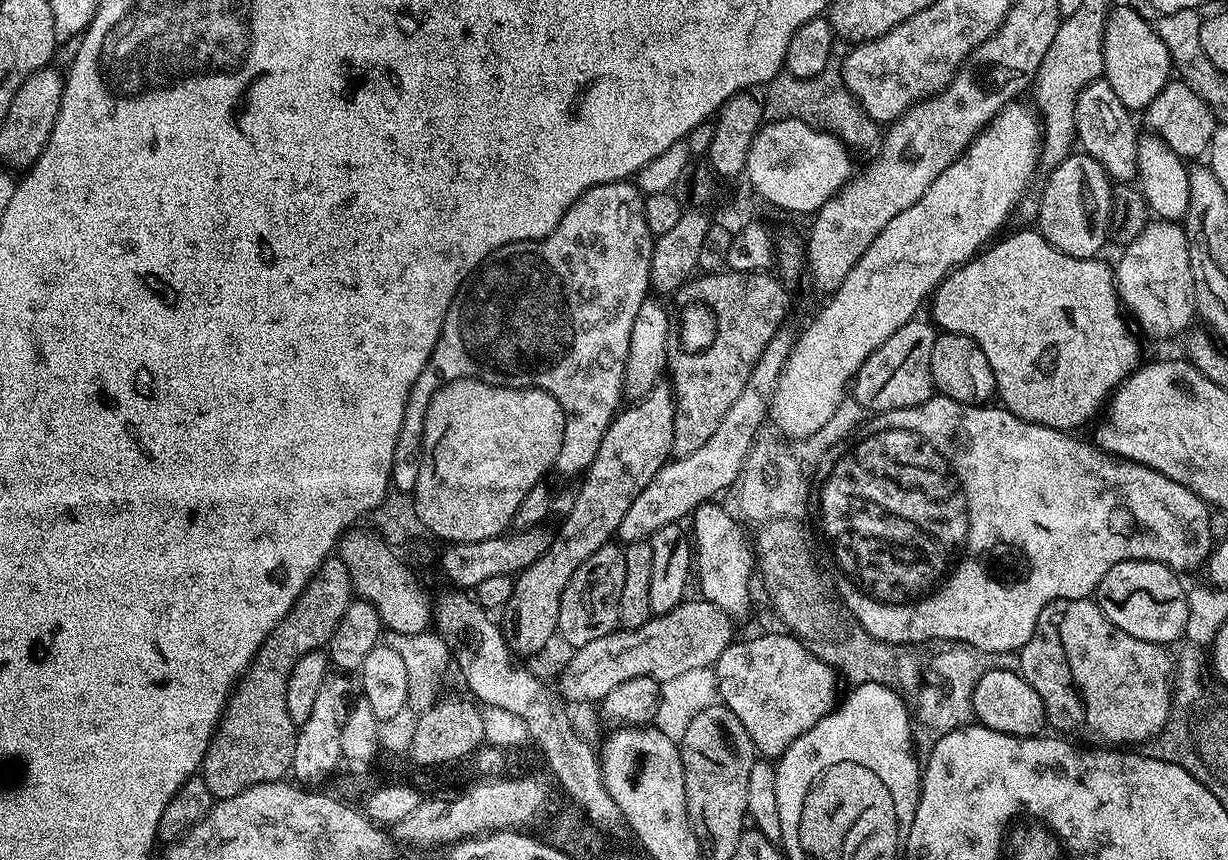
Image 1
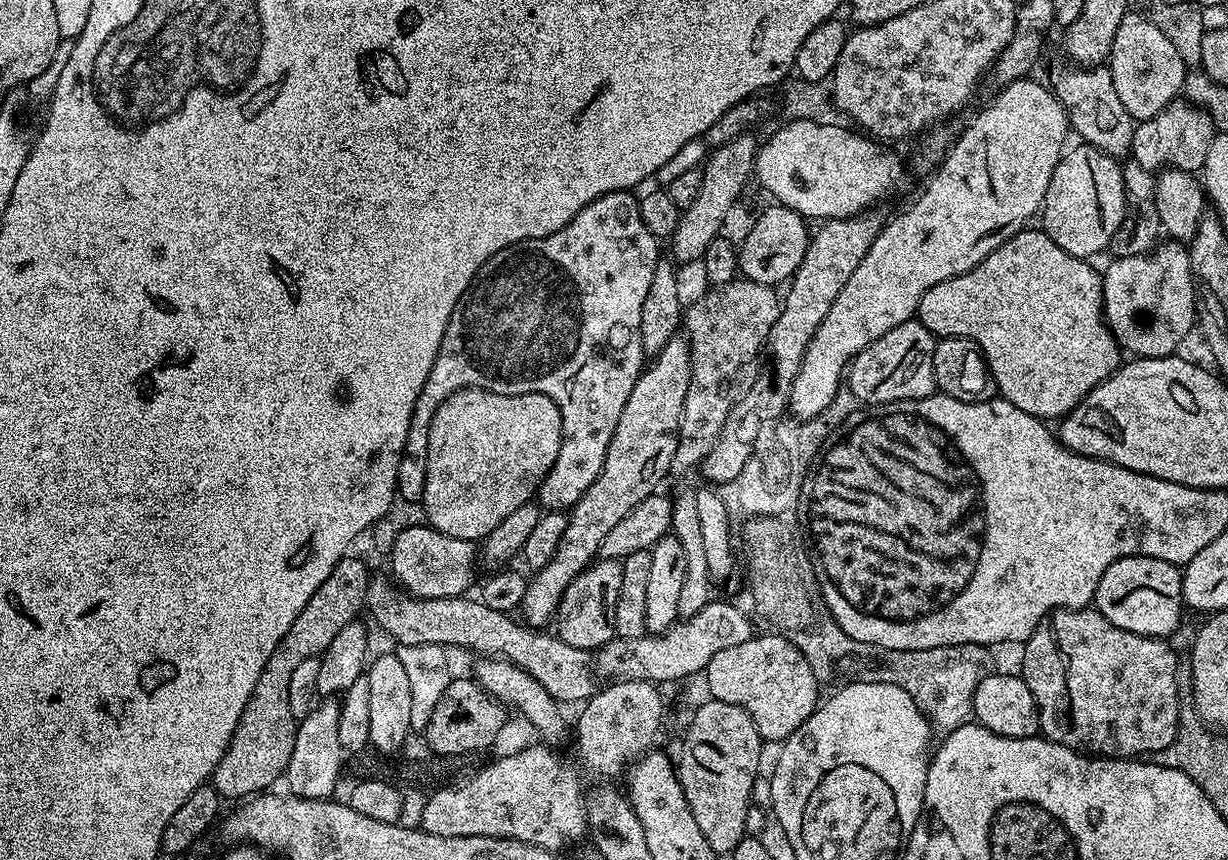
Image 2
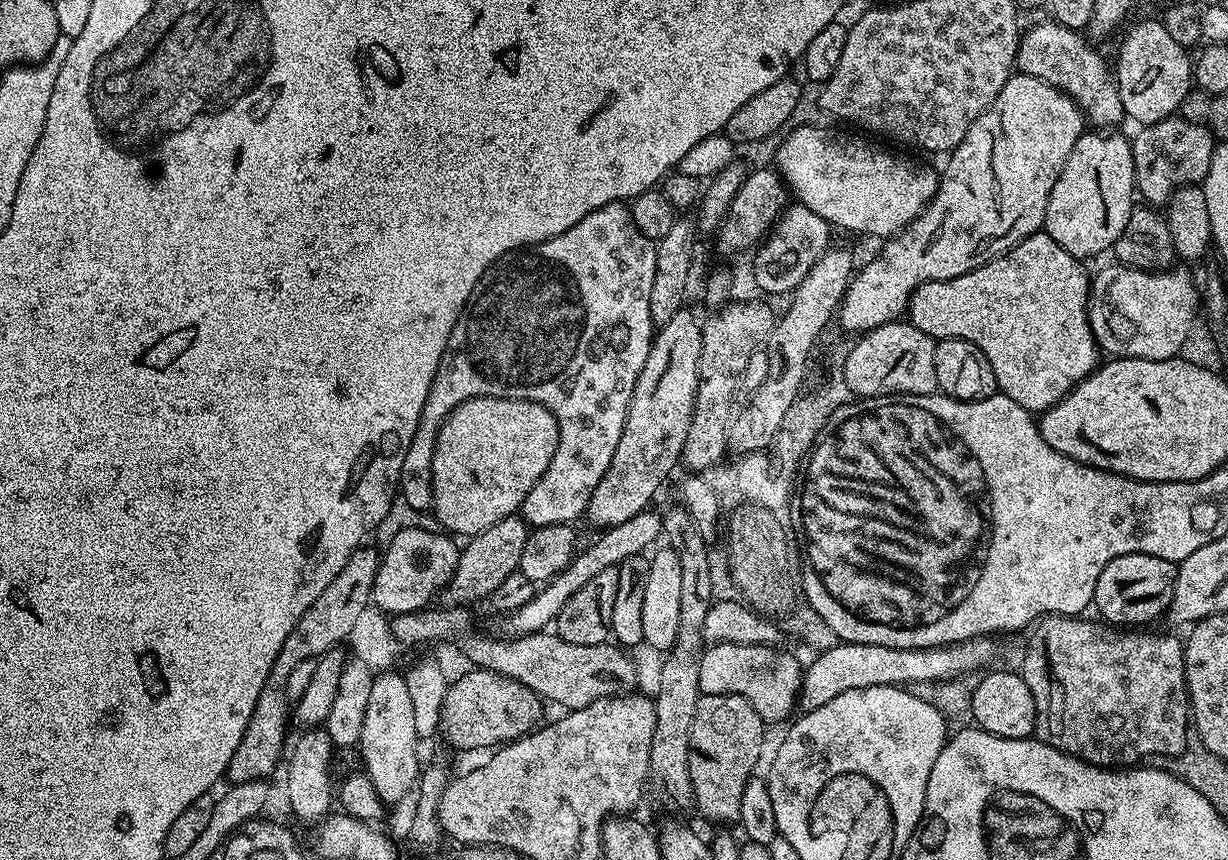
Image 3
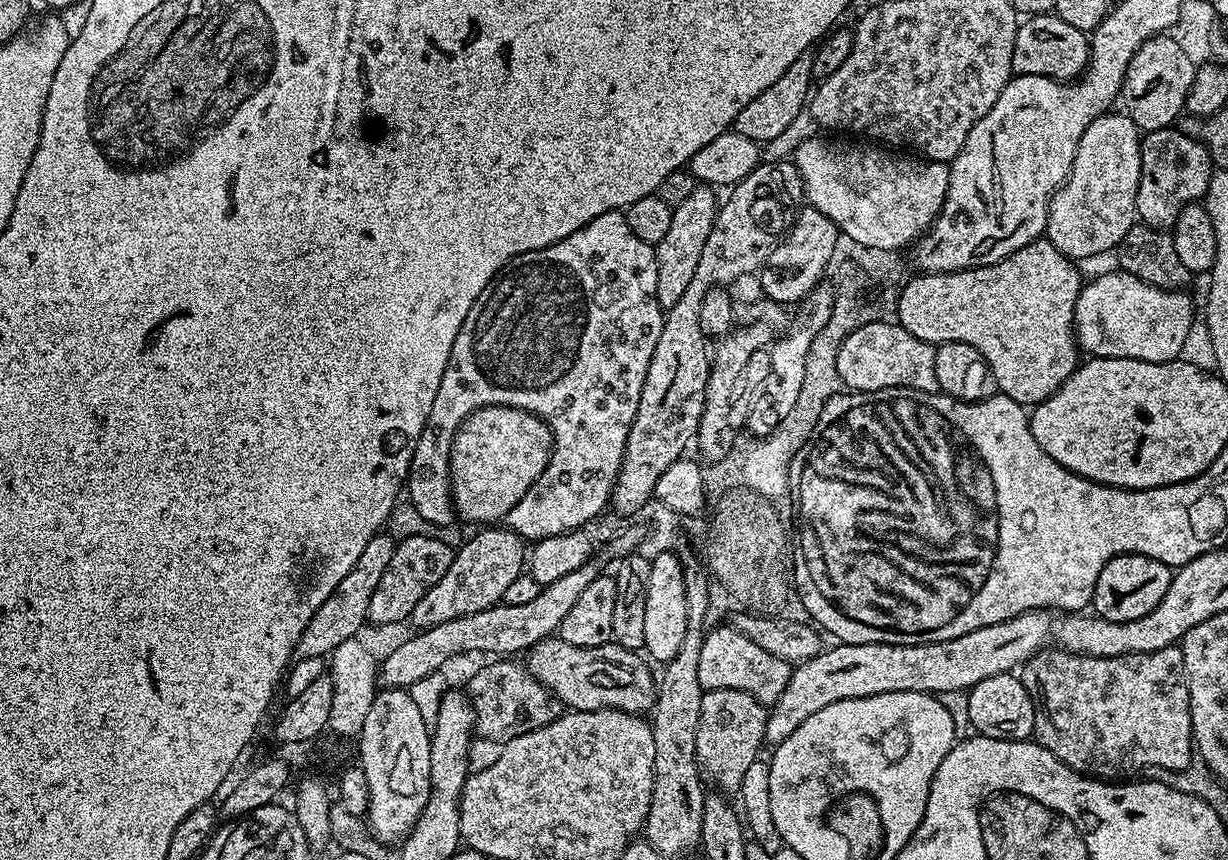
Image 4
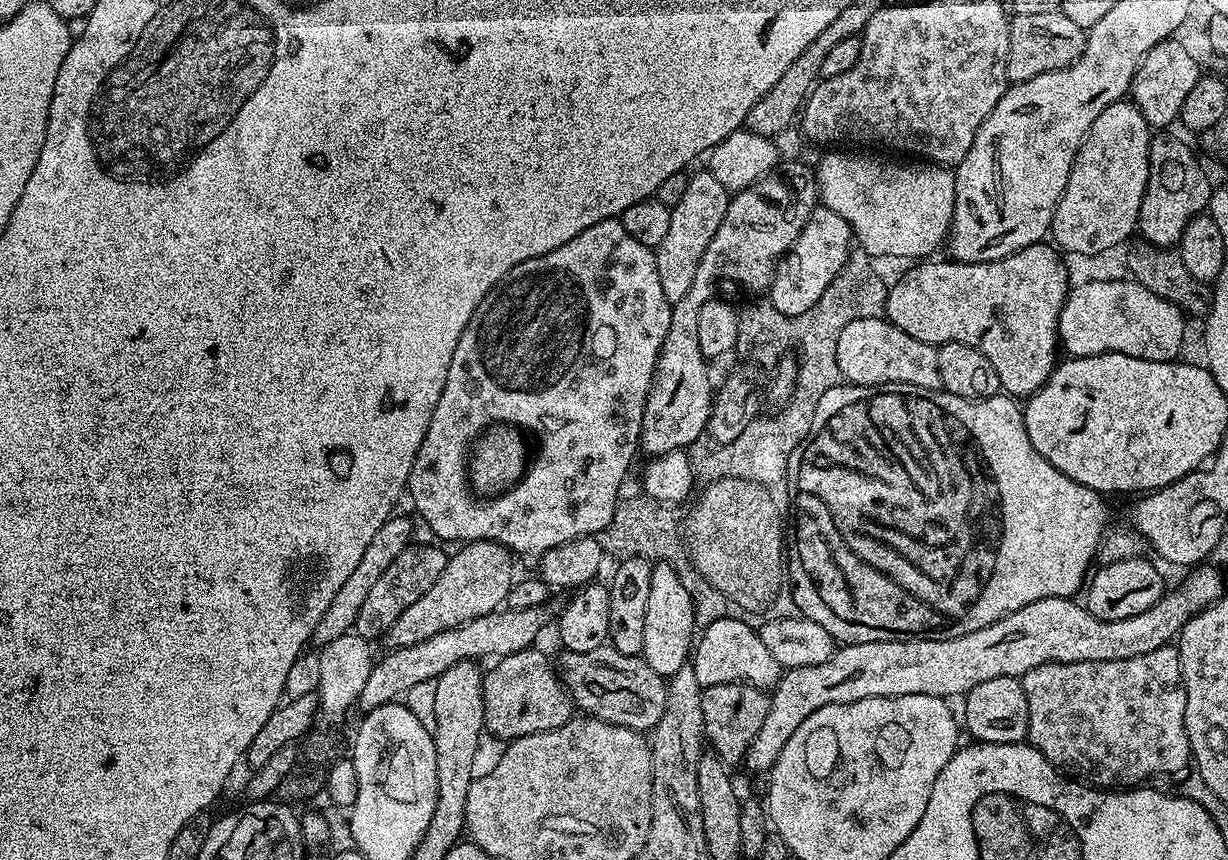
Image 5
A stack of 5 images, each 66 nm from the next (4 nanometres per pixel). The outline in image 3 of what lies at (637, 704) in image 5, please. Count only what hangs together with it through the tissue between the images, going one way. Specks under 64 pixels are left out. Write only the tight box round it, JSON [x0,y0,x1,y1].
[391,606,636,710]

